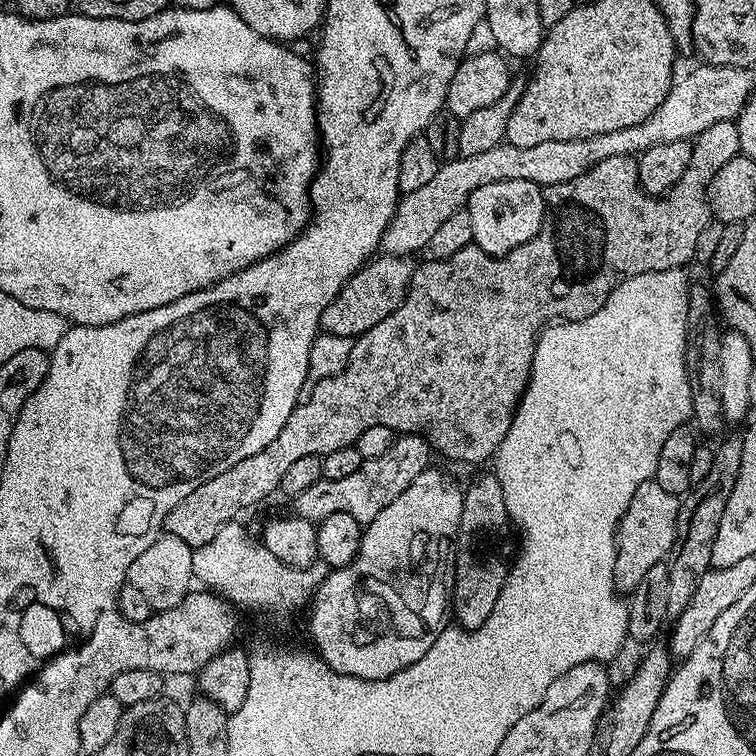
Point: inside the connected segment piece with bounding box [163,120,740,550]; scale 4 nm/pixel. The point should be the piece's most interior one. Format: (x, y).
(452, 363)

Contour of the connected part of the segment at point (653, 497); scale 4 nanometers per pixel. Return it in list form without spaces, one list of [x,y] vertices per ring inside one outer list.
[[[655,478],[638,486],[634,498],[630,498],[630,506],[626,506],[626,514],[620,520],[620,529],[616,531],[617,589],[635,590],[646,570],[667,557],[676,537],[680,502],[681,497],[662,490]]]

